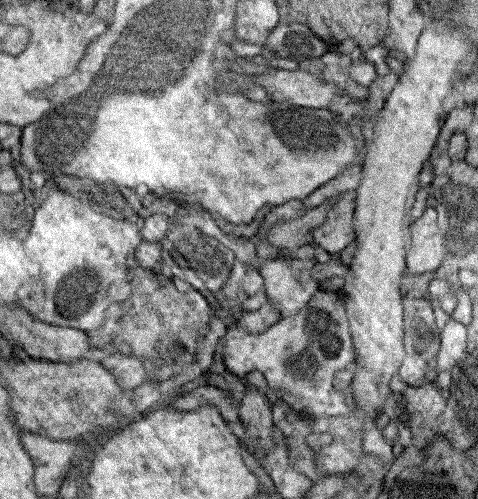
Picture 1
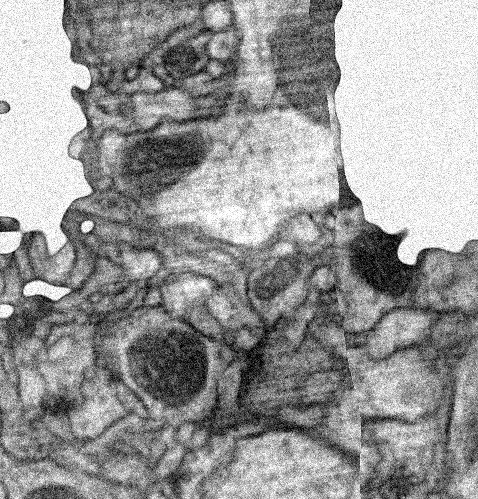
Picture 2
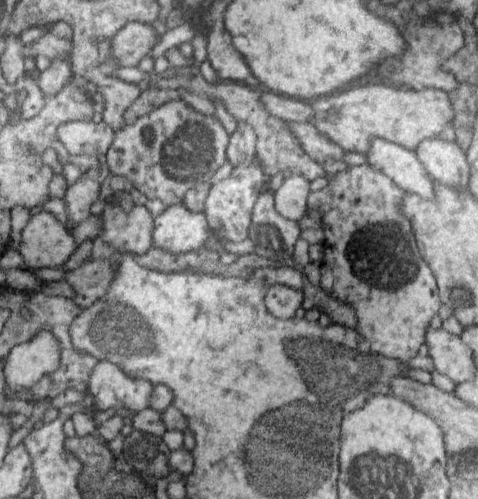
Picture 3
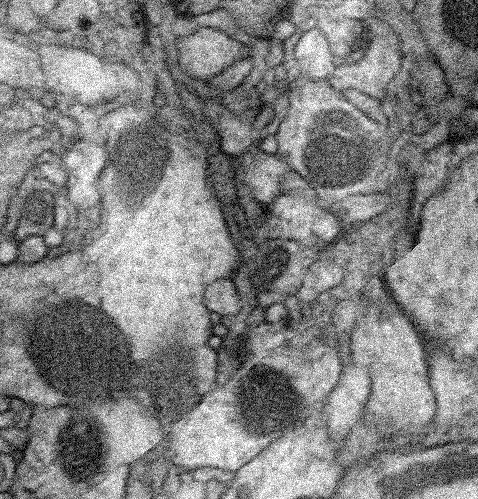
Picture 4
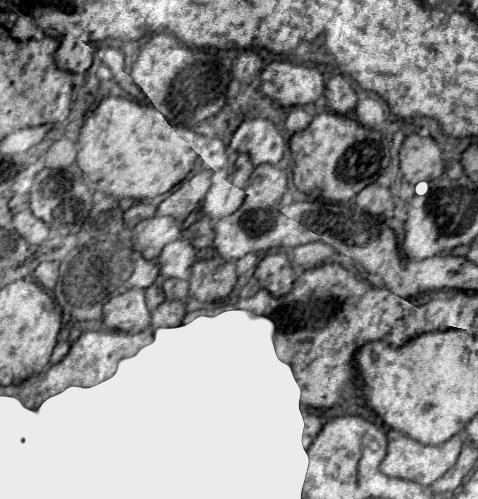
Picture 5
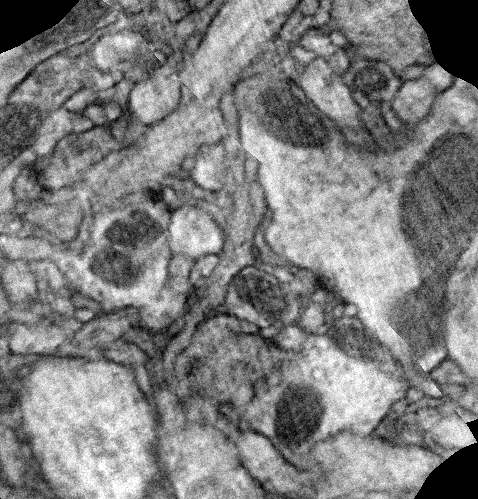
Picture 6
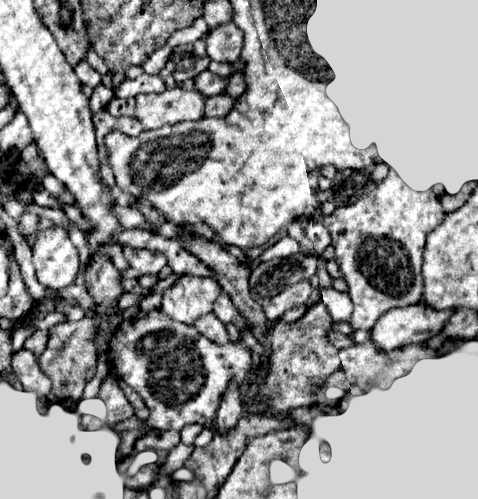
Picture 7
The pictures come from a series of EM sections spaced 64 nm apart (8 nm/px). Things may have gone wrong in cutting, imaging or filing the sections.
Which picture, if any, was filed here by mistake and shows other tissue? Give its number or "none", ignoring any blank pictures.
5

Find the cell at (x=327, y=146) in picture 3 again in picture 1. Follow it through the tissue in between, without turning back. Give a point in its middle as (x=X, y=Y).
(x=127, y=372)

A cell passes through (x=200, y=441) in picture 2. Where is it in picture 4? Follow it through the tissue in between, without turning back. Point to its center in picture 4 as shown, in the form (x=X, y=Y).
(x=413, y=166)

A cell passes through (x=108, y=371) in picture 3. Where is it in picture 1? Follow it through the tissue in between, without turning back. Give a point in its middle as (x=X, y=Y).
(x=297, y=89)

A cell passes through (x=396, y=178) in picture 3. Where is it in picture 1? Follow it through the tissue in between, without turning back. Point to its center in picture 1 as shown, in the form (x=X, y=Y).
(x=40, y=341)

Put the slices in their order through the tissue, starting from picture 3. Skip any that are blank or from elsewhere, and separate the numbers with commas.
3, 4, 2, 7, 6, 1

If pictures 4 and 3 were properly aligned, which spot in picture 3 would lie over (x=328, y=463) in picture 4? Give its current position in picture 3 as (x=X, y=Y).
(x=463, y=211)

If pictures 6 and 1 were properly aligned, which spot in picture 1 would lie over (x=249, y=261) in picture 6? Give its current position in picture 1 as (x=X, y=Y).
(x=237, y=250)

